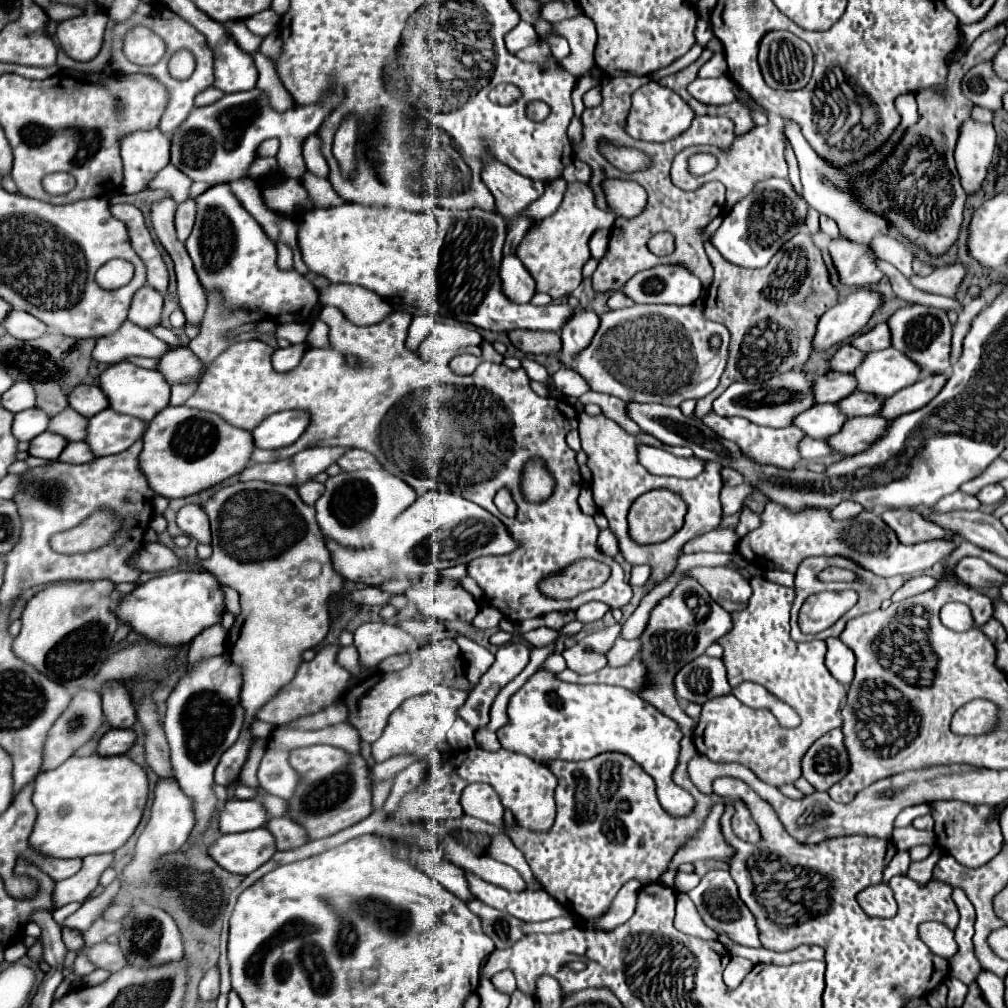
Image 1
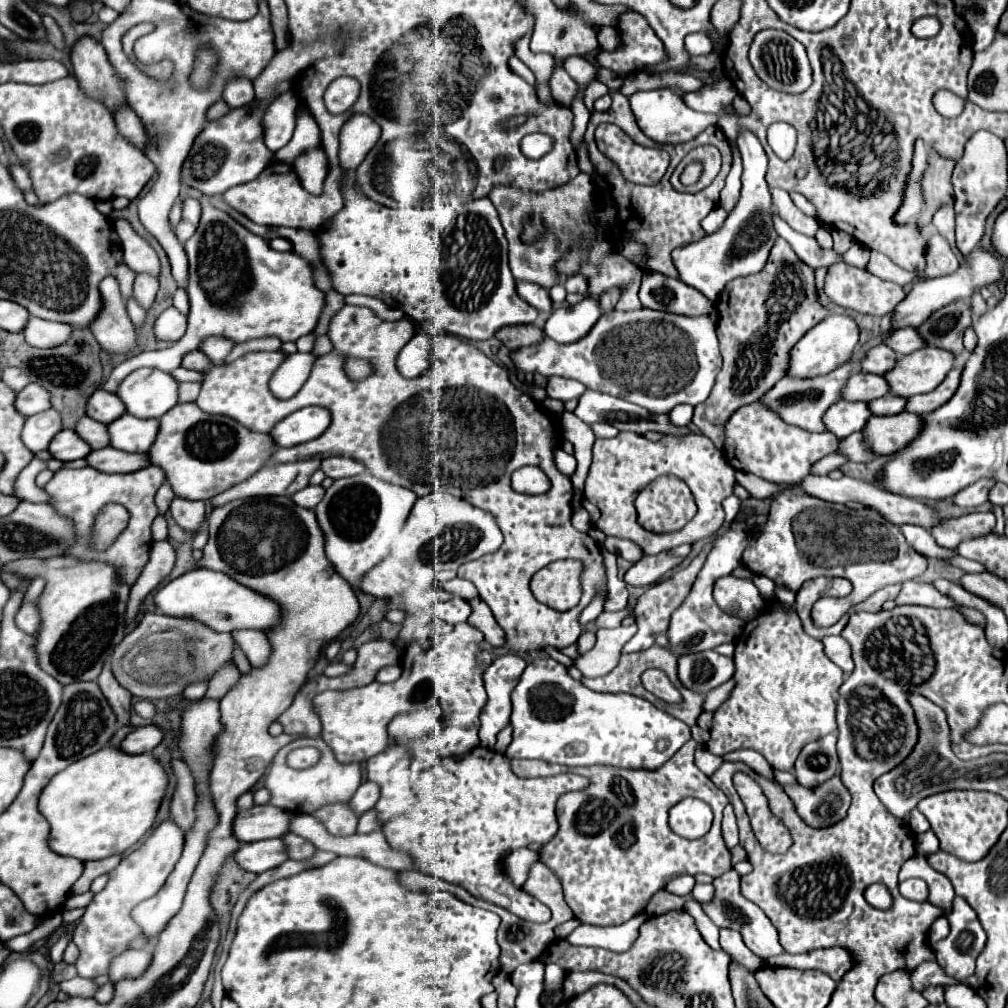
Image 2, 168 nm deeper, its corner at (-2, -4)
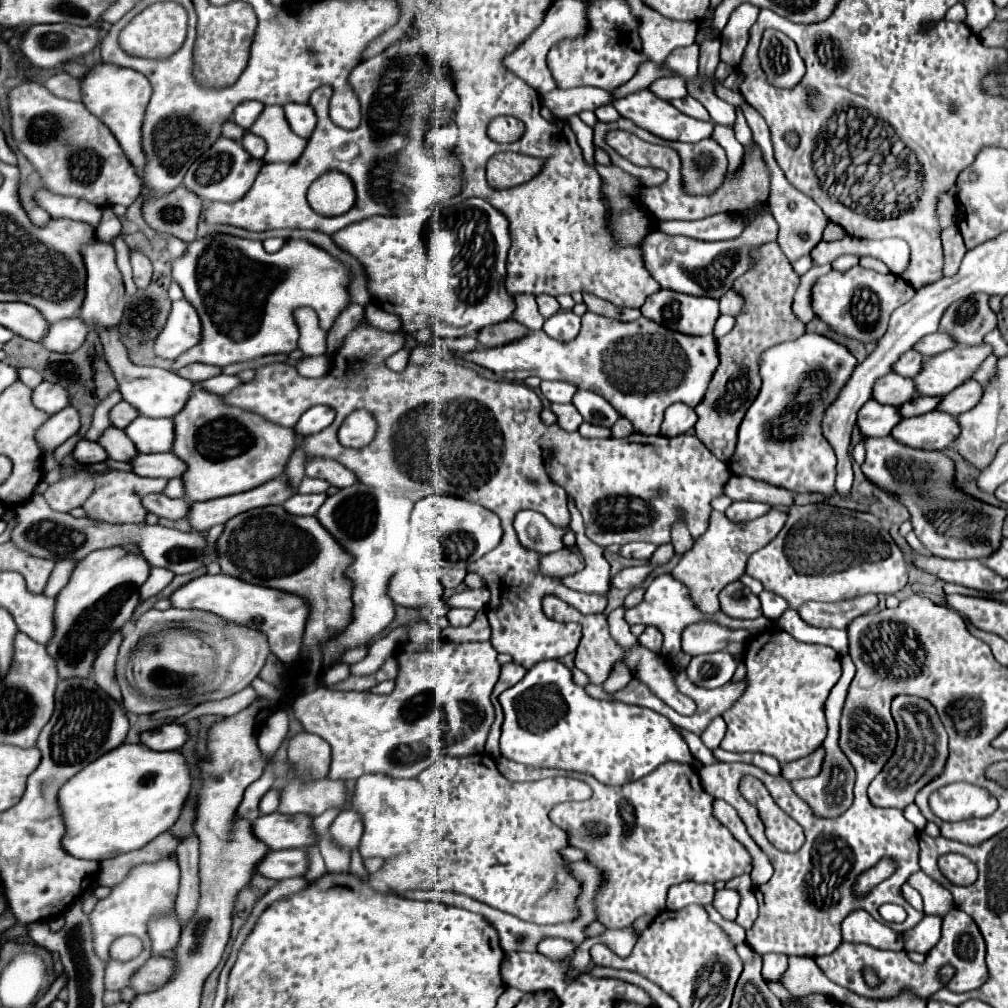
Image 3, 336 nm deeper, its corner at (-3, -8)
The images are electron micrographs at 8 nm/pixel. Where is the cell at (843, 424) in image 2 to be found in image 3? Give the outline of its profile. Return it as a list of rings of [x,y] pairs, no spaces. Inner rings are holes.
[[[876,400],[866,402],[858,412],[858,426],[864,436],[890,436],[892,428],[902,420],[898,406],[884,406]]]

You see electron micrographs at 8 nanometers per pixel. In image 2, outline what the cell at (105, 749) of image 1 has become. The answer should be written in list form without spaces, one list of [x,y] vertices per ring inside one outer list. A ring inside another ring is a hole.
[[[143,726],[125,736],[121,742],[121,750],[125,754],[145,754],[151,752],[163,738],[163,732],[157,726]]]

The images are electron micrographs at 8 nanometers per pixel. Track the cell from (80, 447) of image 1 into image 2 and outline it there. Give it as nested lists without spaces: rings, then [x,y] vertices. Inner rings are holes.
[[[109,446],[101,450],[93,450],[85,460],[89,466],[101,472],[133,472],[133,470],[145,468],[145,464],[149,466],[147,454],[125,454]]]

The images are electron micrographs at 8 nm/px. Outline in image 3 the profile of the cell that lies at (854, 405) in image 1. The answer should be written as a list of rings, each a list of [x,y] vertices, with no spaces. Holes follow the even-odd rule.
[[[920,394],[918,398],[914,398],[914,402],[902,404],[902,416],[910,418],[910,416],[922,416],[926,412],[932,412],[940,404],[940,400],[942,396],[922,396]]]

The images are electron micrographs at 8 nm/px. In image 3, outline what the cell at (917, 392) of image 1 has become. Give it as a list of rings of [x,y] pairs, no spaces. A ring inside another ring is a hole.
[[[970,380],[970,382],[966,382],[966,386],[960,386],[958,390],[950,392],[948,396],[944,396],[942,398],[942,406],[938,406],[938,410],[948,412],[952,416],[968,412],[980,402],[982,392],[984,392],[982,386],[976,380]]]

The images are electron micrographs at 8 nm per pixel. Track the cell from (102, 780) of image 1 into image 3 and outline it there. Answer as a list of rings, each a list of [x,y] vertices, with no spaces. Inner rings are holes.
[[[122,744],[70,778],[60,790],[66,822],[64,848],[78,858],[106,860],[146,846],[178,820],[192,788],[192,770],[182,752],[156,752],[144,744]]]

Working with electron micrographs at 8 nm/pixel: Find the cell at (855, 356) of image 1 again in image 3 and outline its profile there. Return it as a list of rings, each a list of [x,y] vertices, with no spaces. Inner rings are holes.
[[[910,350],[910,352],[906,352],[906,354],[898,360],[898,366],[894,366],[894,372],[912,378],[912,376],[916,376],[916,374],[922,370],[924,360],[926,360],[924,354],[920,354],[918,350]]]

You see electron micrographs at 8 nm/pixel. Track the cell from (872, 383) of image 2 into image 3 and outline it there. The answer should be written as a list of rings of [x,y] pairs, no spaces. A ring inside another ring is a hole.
[[[888,374],[874,384],[874,400],[880,404],[900,406],[916,396],[916,384],[912,378],[904,378],[900,374]]]

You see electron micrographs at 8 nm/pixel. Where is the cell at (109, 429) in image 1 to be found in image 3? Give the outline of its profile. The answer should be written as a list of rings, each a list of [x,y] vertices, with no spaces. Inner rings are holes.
[[[138,416],[130,426],[124,428],[124,432],[142,454],[170,452],[174,444],[174,420],[170,418],[154,420]]]

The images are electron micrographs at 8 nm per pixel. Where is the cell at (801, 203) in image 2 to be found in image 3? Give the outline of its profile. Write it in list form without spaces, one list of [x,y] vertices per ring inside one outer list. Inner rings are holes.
[[[829,222],[824,229],[822,240],[824,241],[837,241],[841,240],[846,236],[846,232],[841,226],[834,224],[833,222]]]

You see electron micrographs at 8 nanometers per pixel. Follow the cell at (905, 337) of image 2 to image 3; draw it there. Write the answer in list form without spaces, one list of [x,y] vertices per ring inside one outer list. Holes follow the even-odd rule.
[[[934,332],[934,334],[928,334],[926,338],[922,338],[918,342],[918,346],[914,346],[914,348],[922,350],[922,354],[926,354],[930,358],[930,356],[946,352],[954,346],[956,346],[956,340],[948,332]]]

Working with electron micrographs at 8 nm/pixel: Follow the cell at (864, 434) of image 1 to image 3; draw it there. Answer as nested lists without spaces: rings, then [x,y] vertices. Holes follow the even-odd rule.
[[[934,410],[918,418],[904,418],[894,430],[892,436],[902,440],[902,444],[922,448],[922,450],[944,450],[960,434],[960,426],[954,416]]]

